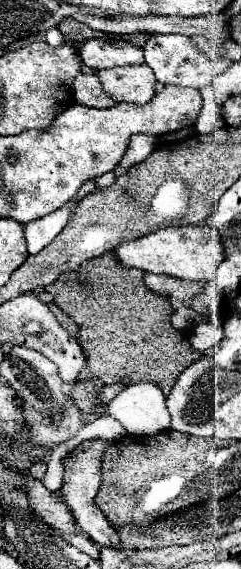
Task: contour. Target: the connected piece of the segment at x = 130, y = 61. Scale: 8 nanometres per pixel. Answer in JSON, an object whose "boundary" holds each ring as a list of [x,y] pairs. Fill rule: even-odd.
{"boundary":[[[114,39],[86,41],[80,49],[80,59],[94,71],[144,63],[142,49],[138,45],[132,45],[130,41],[114,41]]]}

